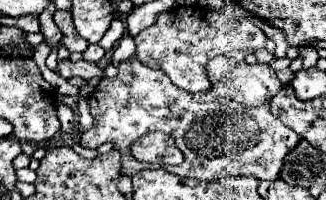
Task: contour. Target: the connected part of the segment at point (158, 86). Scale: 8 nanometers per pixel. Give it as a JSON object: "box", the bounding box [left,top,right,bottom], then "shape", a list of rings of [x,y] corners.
{"box":[79,55,301,183],"shape":[[[225,55],[215,57],[207,65],[211,91],[203,93],[187,93],[175,87],[163,71],[149,69],[135,57],[119,63],[117,69],[117,77],[101,79],[89,95],[89,109],[95,121],[79,143],[87,149],[113,143],[121,153],[121,175],[131,177],[149,167],[147,163],[137,163],[129,147],[141,135],[157,129],[171,135],[185,155],[185,163],[169,167],[169,171],[207,183],[243,175],[275,181],[279,179],[283,157],[301,141],[293,129],[269,113],[269,101],[281,89],[281,81],[269,65],[249,65]]]}

